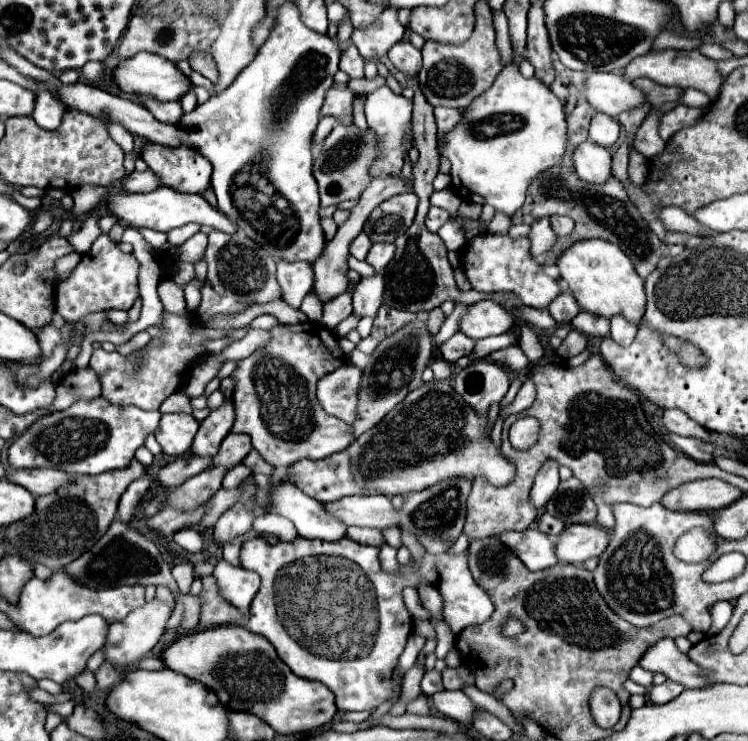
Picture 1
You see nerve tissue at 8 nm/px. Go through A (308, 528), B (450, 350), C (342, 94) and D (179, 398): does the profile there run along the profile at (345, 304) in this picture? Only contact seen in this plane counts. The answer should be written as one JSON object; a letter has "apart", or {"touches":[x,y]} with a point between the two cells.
{"A":"apart","B":"apart","C":"apart","D":"apart"}

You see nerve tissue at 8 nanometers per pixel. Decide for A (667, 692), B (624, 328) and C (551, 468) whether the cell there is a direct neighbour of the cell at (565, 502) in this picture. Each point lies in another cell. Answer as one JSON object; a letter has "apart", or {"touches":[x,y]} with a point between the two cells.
{"A":"apart","B":"apart","C":{"touches":[552,495]}}

